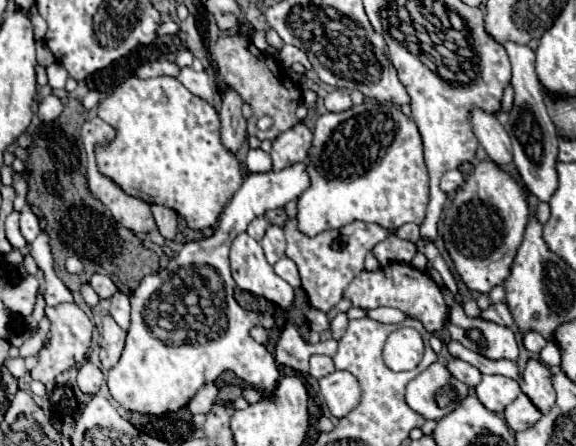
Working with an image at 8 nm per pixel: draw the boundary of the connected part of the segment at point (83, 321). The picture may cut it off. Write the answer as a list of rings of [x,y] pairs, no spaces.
[[[63,303],[59,307],[49,307],[49,319],[51,319],[51,327],[47,333],[49,345],[45,345],[39,351],[39,363],[31,371],[31,377],[41,381],[46,389],[49,381],[55,381],[61,371],[81,363],[85,359],[89,345],[91,345],[91,333],[93,333],[93,323],[75,303]]]

